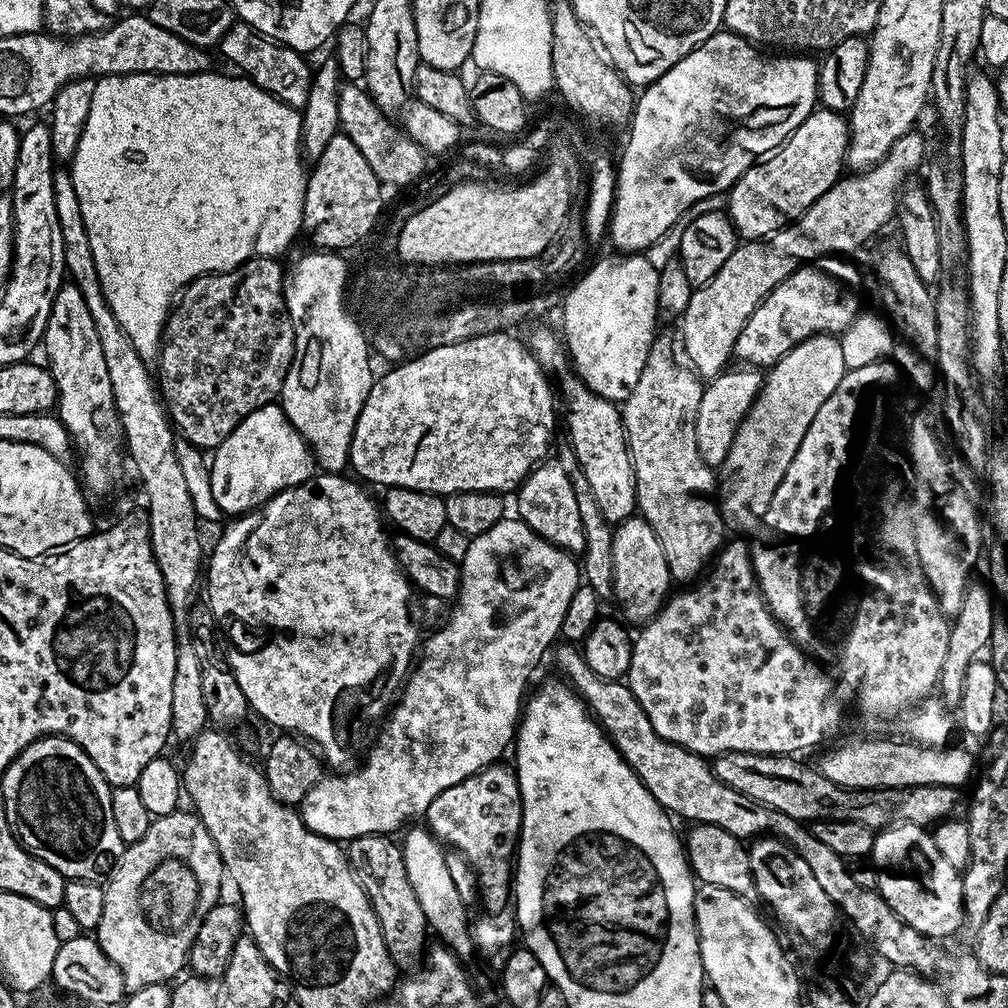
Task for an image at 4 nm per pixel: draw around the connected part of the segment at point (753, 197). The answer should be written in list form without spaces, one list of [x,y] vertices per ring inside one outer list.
[[[826,107],[814,110],[767,158],[747,168],[727,193],[726,215],[744,240],[761,240],[797,220],[841,179],[848,155],[848,121]]]

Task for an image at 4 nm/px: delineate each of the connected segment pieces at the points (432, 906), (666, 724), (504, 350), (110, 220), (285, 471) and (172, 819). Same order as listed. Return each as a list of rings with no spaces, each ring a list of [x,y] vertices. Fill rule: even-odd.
[[[409,827],[403,833],[402,847],[404,849],[404,861],[406,862],[406,878],[410,878],[410,886],[414,889],[414,895],[418,897],[418,902],[422,905],[422,914],[426,914],[426,922],[433,933],[441,936],[443,943],[456,953],[457,957],[465,958],[474,952],[474,936],[470,931],[470,920],[468,924],[468,912],[464,909],[464,896],[460,893],[460,888],[456,885],[456,880],[452,877],[452,868],[444,861],[445,849],[439,840],[428,831],[427,827]]]
[[[729,539],[716,553],[699,583],[695,586],[685,587],[688,588],[685,592],[673,591],[664,601],[660,611],[637,631],[641,632],[635,633],[626,683],[628,689],[634,694],[638,706],[642,706],[642,710],[646,712],[646,718],[650,718],[650,726],[654,726],[658,735],[666,742],[674,742],[694,754],[705,758],[715,758],[721,756],[723,752],[761,752],[764,756],[800,754],[796,752],[804,752],[807,748],[822,743],[824,736],[830,735],[840,724],[839,714],[834,709],[828,708],[827,674],[829,675],[829,673],[817,661],[809,658],[801,648],[796,647],[787,632],[776,623],[776,619],[768,611],[767,604],[753,591],[754,573],[750,561],[749,545],[740,541],[743,539],[732,539],[736,540],[730,541],[731,539]]]
[[[505,330],[502,332],[495,332],[494,334],[486,334],[485,336],[479,336],[478,338],[470,338],[466,342],[458,342],[457,344],[451,344],[450,346],[438,346],[437,348],[428,348],[424,350],[421,356],[416,356],[411,360],[411,358],[405,359],[403,362],[397,363],[384,377],[377,379],[372,385],[370,394],[366,398],[366,402],[362,406],[362,410],[358,414],[358,422],[354,426],[354,438],[352,439],[352,455],[350,457],[350,468],[351,471],[356,471],[355,475],[359,477],[361,481],[367,482],[369,485],[372,484],[384,484],[385,489],[390,488],[409,488],[410,490],[418,490],[419,492],[434,492],[438,496],[448,496],[451,492],[499,492],[501,494],[511,493],[513,490],[519,489],[520,483],[526,479],[527,476],[532,472],[533,468],[537,464],[541,463],[549,455],[548,443],[552,440],[552,427],[557,427],[558,424],[558,404],[552,401],[552,392],[554,396],[554,388],[548,385],[549,377],[546,375],[543,368],[541,368],[540,363],[536,361],[535,354],[532,353],[531,348],[527,347],[523,339],[520,340],[511,331]]]
[[[216,70],[189,76],[163,76],[151,72],[102,76],[95,81],[94,98],[90,102],[90,118],[86,118],[86,126],[80,135],[76,153],[70,161],[72,185],[74,190],[78,190],[78,202],[82,206],[86,234],[90,234],[90,250],[94,250],[94,266],[98,266],[98,282],[102,282],[102,294],[106,294],[106,302],[110,302],[110,310],[114,310],[118,326],[122,326],[122,330],[130,334],[134,350],[138,350],[138,354],[146,362],[155,361],[159,357],[160,341],[164,338],[168,313],[172,311],[178,293],[187,284],[200,276],[226,274],[231,268],[243,264],[245,260],[251,260],[254,256],[279,257],[279,252],[286,251],[291,246],[292,239],[302,232],[306,164],[300,151],[300,112],[286,106],[251,80],[236,76],[219,76]]]
[[[276,402],[254,410],[254,414],[245,418],[211,456],[212,473],[208,476],[208,488],[212,491],[212,500],[232,518],[255,513],[279,492],[304,484],[314,475],[311,448]]]
[[[184,811],[155,817],[150,830],[138,842],[125,847],[119,862],[106,877],[106,906],[102,906],[102,922],[94,930],[94,939],[122,974],[125,993],[175,981],[188,964],[188,952],[198,934],[198,926],[221,899],[220,879],[223,881],[226,876],[224,864],[199,816],[195,811]]]

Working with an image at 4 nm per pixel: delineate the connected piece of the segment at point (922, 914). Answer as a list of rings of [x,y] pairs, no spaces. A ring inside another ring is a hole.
[[[896,824],[876,832],[876,841],[870,857],[871,867],[876,869],[875,889],[896,913],[902,917],[914,930],[929,938],[952,936],[965,923],[964,899],[962,898],[961,873],[949,866],[938,854],[938,846],[934,846],[931,831],[909,824]]]

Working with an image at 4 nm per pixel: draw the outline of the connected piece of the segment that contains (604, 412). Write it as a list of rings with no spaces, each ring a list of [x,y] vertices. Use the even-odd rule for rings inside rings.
[[[569,374],[558,384],[558,392],[564,395],[562,400],[562,428],[568,431],[567,443],[572,445],[574,454],[590,481],[590,490],[594,490],[594,499],[598,501],[598,510],[606,514],[606,518],[613,522],[628,519],[637,511],[636,507],[636,475],[632,469],[632,454],[628,451],[628,437],[624,435],[624,418],[621,409],[613,401],[594,394],[581,382],[580,377]]]

